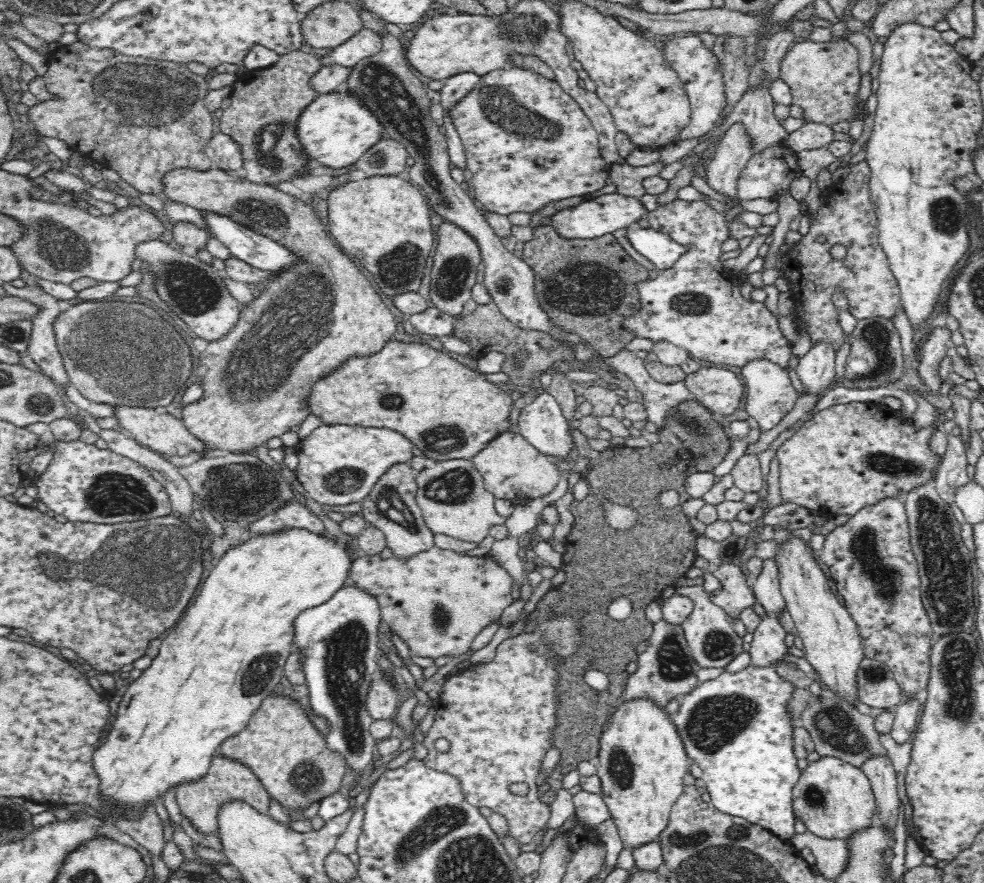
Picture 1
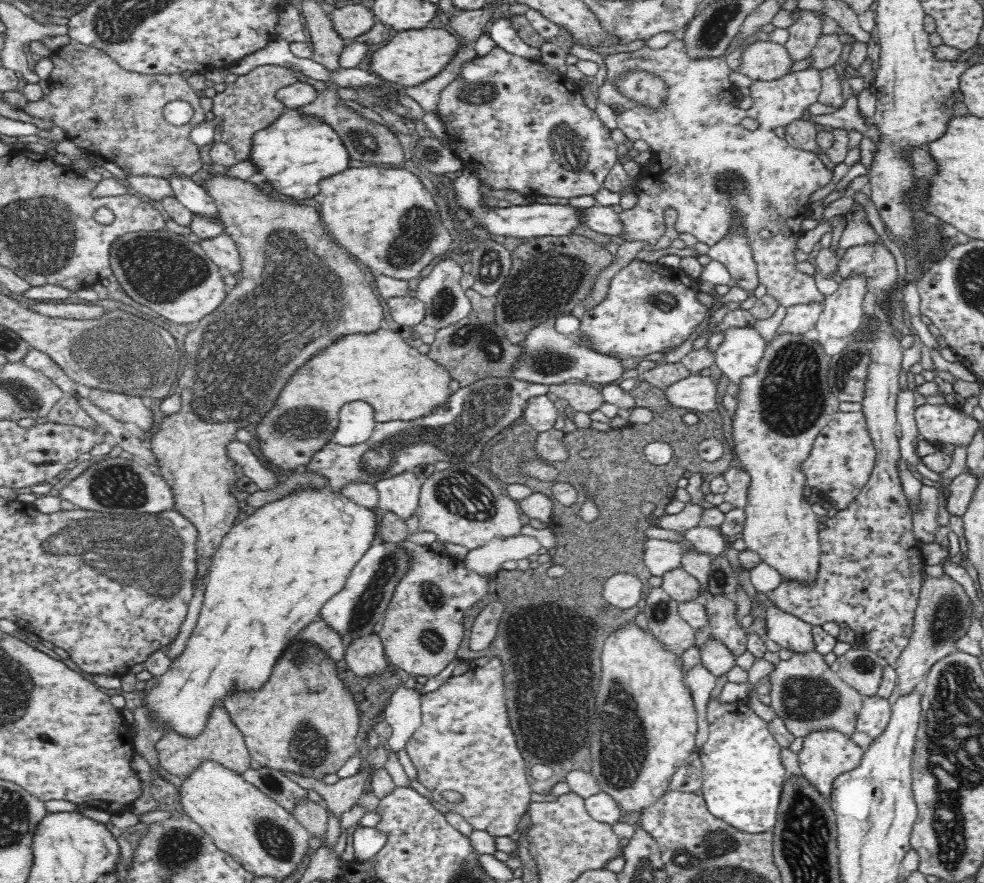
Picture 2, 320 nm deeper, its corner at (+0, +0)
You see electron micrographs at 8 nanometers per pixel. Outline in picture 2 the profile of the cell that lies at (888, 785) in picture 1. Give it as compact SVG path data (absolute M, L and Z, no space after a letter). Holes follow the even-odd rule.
M874 694L863 696L862 709L858 713L855 730L851 738L857 746L866 750L886 729L891 718L891 704L887 698Z

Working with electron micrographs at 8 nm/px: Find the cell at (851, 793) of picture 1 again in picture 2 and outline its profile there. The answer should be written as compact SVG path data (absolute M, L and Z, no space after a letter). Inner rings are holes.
M828 728L809 732L804 737L802 749L797 754L802 775L829 801L834 780L843 773L853 770L852 768L856 768L856 765L860 764L864 752L865 750L857 746L851 736Z

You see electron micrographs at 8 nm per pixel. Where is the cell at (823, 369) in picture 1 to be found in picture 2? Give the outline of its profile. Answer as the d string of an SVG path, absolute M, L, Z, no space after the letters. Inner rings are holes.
M851 275L838 283L834 294L826 297L823 312L816 323L817 341L823 345L830 338L848 338L866 321L862 312L864 296L869 292L866 276Z

